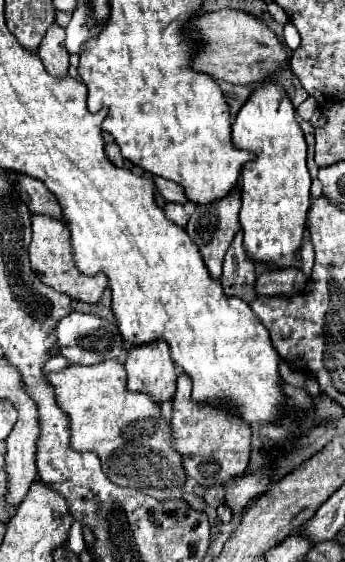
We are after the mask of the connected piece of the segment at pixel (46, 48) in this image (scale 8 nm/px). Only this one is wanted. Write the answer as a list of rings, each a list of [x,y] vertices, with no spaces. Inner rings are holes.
[[[54,25],[54,27],[50,27],[50,31],[44,35],[44,39],[40,43],[38,57],[42,59],[42,63],[50,75],[66,75],[68,73],[70,55],[66,51],[62,39],[64,39],[64,29]]]

